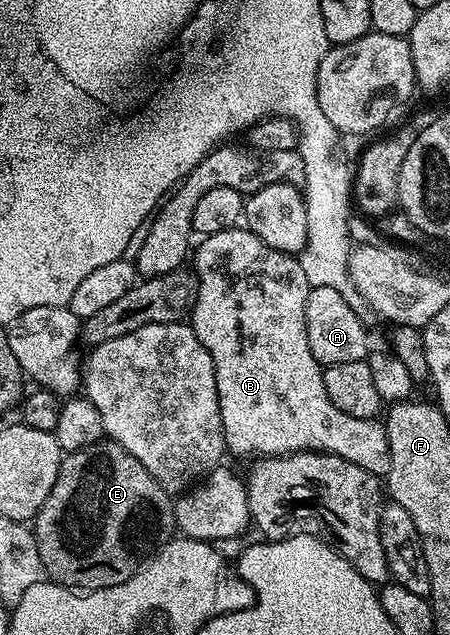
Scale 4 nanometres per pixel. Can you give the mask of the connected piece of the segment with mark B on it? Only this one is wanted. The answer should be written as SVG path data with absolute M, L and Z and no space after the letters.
M243 225L213 233L198 242L193 274L199 292L191 308L189 325L213 361L226 450L239 459L251 460L296 455L298 451L321 451L361 465L370 475L385 477L391 468L386 426L378 418L358 419L341 413L329 401L329 393L325 393L323 367L309 349L305 329L305 301L309 301L312 287L300 260L265 245L261 237Z

